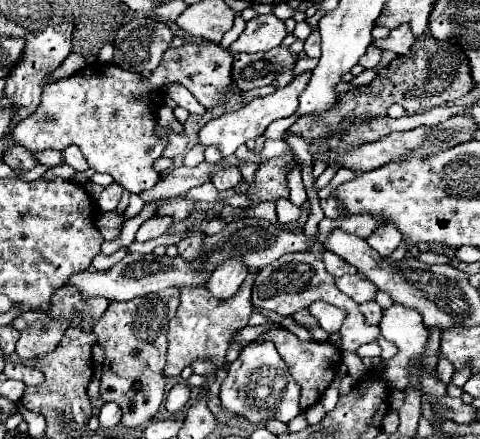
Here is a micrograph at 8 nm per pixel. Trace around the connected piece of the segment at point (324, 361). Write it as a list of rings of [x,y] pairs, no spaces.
[[[280,328],[280,330],[270,330],[270,332],[262,334],[258,340],[272,340],[272,342],[276,344],[278,354],[282,356],[282,360],[286,362],[286,366],[288,366],[290,372],[292,372],[292,378],[294,378],[294,380],[300,384],[300,388],[302,388],[302,398],[300,398],[302,410],[314,406],[314,404],[322,398],[324,390],[326,390],[326,388],[330,386],[330,382],[336,378],[336,372],[338,372],[338,368],[340,368],[340,364],[342,364],[342,350],[340,350],[336,344],[332,344],[332,342],[314,342],[314,340],[302,342],[302,340],[298,340],[290,330],[284,330],[284,328]]]

